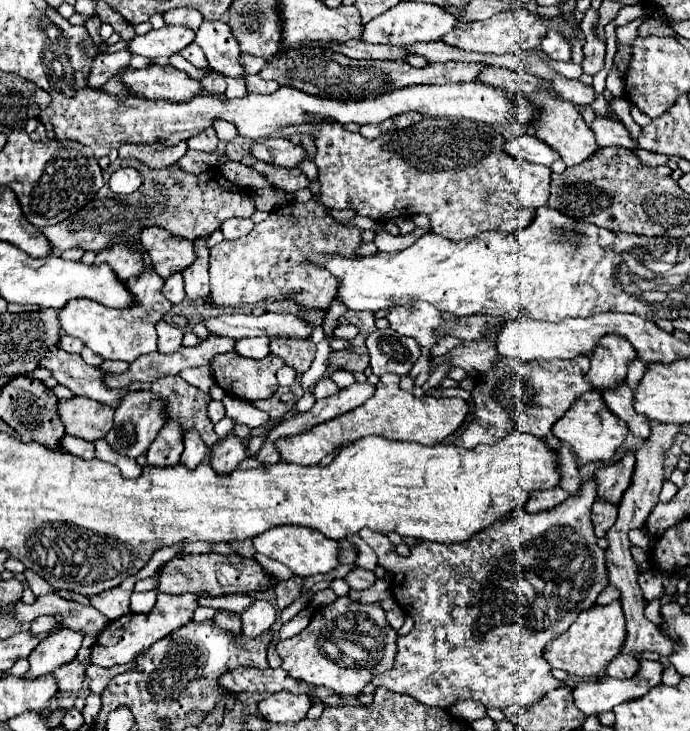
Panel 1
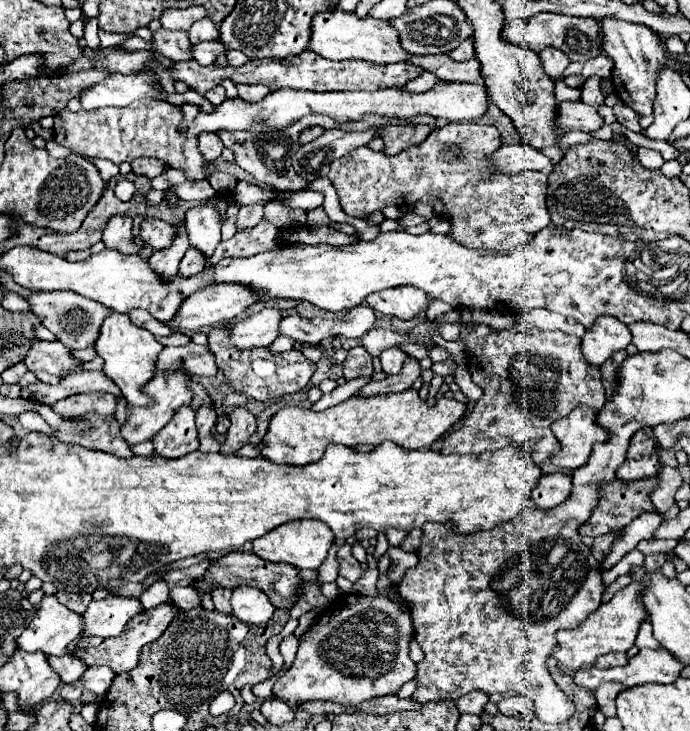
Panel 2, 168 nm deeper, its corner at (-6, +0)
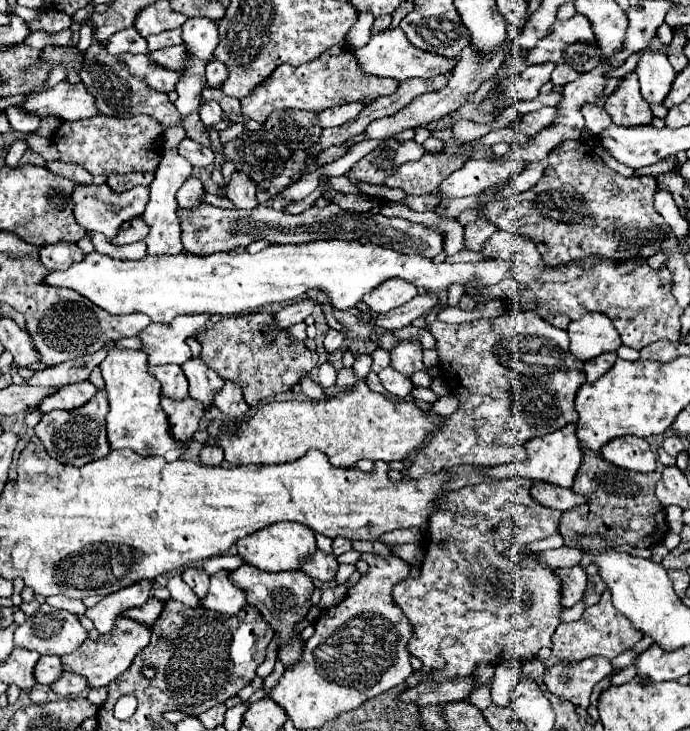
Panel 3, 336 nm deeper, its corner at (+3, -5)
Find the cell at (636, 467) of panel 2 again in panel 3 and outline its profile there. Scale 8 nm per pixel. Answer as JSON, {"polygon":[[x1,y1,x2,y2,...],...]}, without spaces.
{"polygon":[[623,435,623,437,609,441,601,449,601,457,609,461,611,465,637,471,637,473,651,473,657,469,657,459,649,443,633,435]]}

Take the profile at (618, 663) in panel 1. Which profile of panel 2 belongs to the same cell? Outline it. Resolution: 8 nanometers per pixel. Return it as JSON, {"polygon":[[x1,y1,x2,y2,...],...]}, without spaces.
{"polygon":[[604,654,600,656,600,660,596,660,596,668,612,668,612,666,624,666,628,664,628,656,626,654]]}

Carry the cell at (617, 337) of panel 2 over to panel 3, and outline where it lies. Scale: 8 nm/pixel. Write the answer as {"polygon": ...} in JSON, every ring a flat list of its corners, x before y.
{"polygon":[[585,313,581,319,571,321,569,323,569,339,571,339,571,353,579,359,579,361,591,361,595,357,599,357,601,353,609,353,609,351,617,351,621,347,621,339,619,333,615,331,615,327,611,325,611,321,607,321,607,317,603,317,601,313]]}

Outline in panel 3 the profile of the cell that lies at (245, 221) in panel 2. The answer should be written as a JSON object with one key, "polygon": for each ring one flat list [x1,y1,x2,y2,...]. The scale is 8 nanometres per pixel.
{"polygon":[[233,173,229,187,227,187,227,197,233,201,237,209,253,209,259,205,257,201,257,189,255,183,243,175,243,173]]}

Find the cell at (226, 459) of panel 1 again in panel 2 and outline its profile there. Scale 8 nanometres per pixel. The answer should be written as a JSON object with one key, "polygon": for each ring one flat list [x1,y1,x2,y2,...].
{"polygon":[[236,406,228,414,232,426,226,434,226,442,222,444,222,454,234,454,238,448,246,444,246,440,254,434,256,430,256,416,248,412,244,406]]}

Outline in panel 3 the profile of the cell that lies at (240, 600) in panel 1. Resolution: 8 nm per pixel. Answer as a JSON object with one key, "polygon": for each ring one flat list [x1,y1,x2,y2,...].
{"polygon":[[149,599,143,607,135,607,135,609,129,609,127,613,123,613,123,617,131,617,139,623,145,623,145,625,153,625,155,619,161,615,163,611,163,601,159,599]]}

